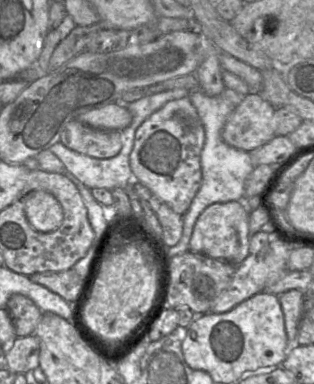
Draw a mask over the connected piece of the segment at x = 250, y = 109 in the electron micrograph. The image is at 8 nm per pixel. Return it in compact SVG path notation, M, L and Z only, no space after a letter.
M259 92L241 98L222 128L223 141L231 147L252 152L275 137L272 118L276 108Z

